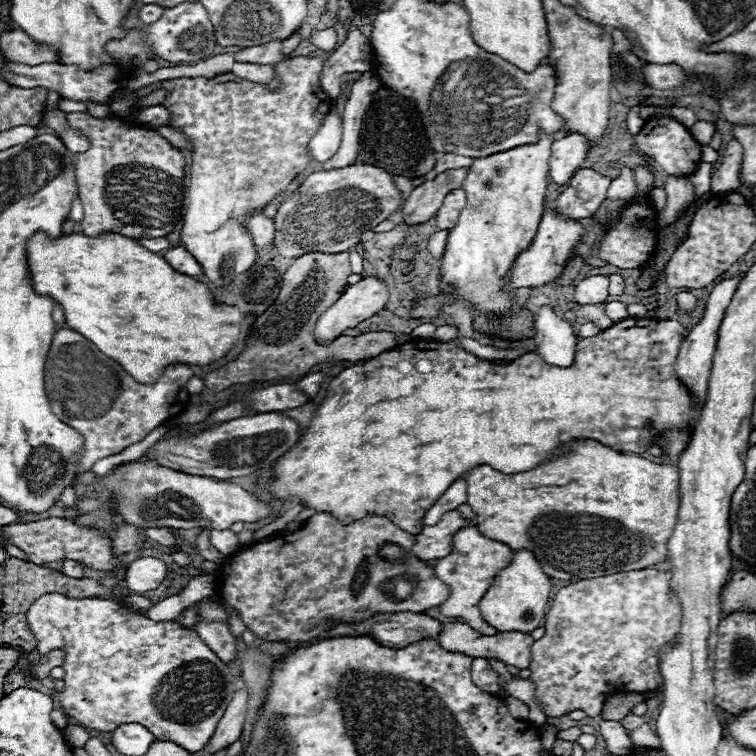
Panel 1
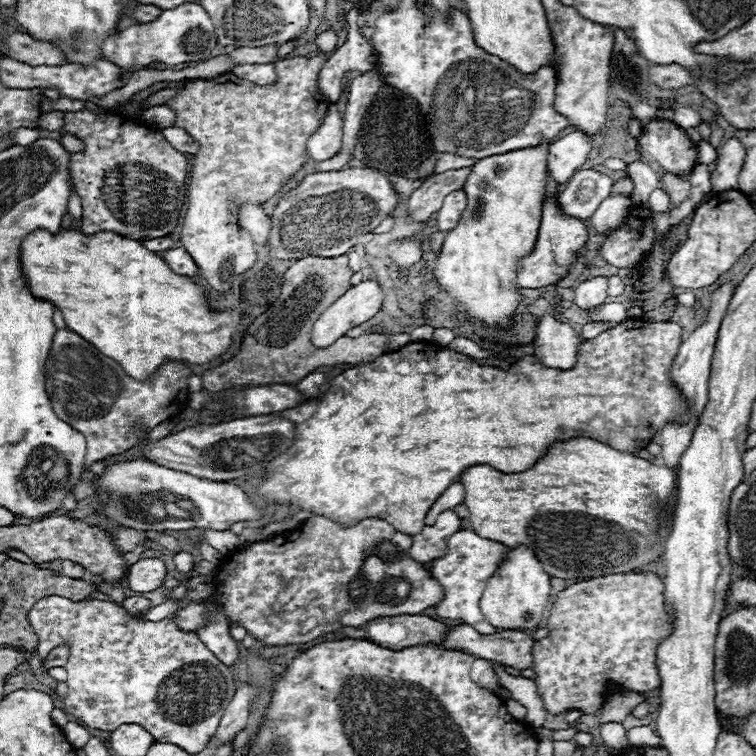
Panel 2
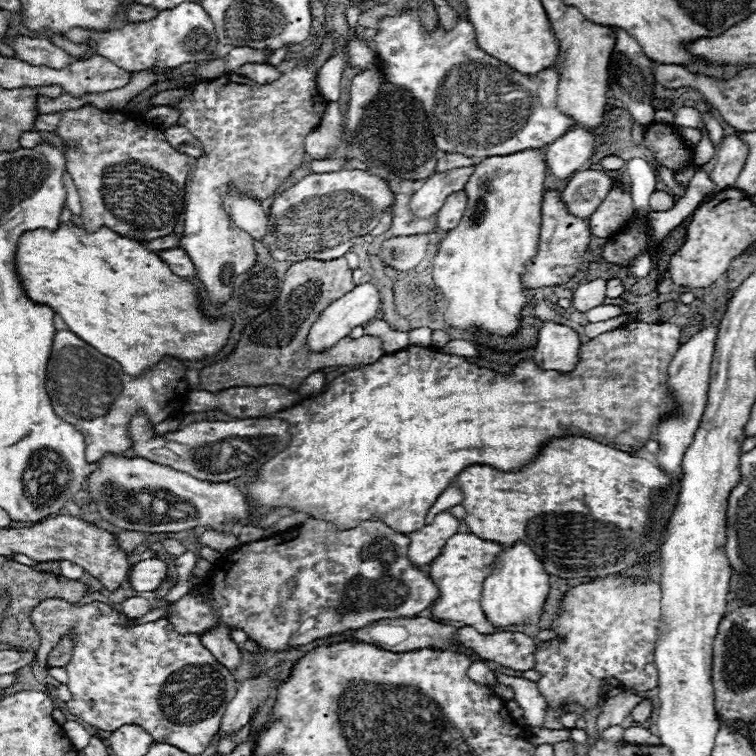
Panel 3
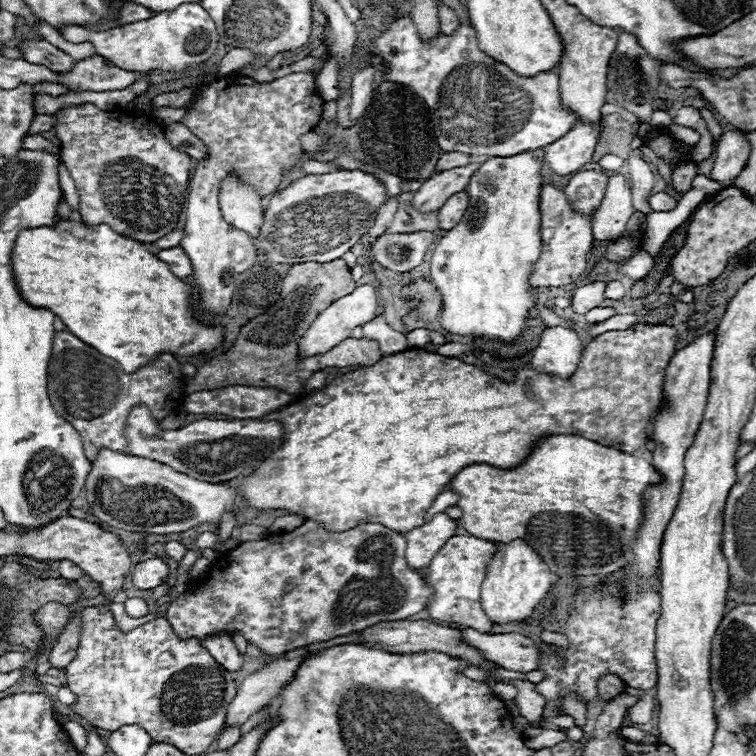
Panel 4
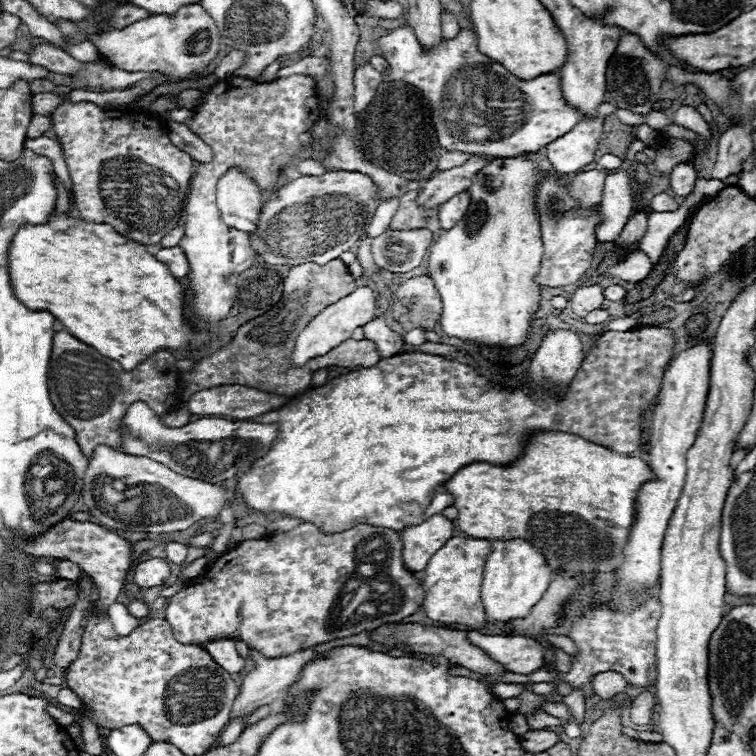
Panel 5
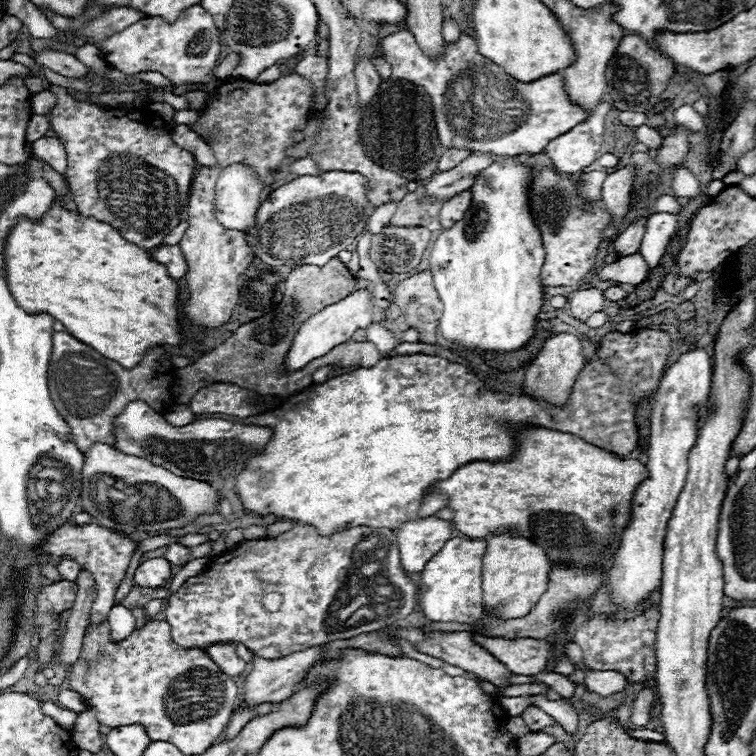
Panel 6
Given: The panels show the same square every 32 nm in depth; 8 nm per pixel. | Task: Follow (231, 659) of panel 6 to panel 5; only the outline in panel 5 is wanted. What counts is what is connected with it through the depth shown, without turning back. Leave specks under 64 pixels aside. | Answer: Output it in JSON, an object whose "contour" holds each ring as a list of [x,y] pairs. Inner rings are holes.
{"contour":[[[222,638],[222,640],[210,640],[204,644],[204,648],[208,650],[208,654],[214,658],[214,662],[218,662],[226,672],[236,674],[244,668],[244,658],[236,652],[234,640]]]}

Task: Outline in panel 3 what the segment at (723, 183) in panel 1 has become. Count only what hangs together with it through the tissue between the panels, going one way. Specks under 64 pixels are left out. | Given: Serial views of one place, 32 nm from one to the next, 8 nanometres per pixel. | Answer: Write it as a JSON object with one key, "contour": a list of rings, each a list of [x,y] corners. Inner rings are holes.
{"contour":[[[726,136],[716,148],[716,166],[710,174],[710,180],[716,184],[716,190],[728,190],[736,186],[736,178],[746,162],[748,146],[736,136]]]}

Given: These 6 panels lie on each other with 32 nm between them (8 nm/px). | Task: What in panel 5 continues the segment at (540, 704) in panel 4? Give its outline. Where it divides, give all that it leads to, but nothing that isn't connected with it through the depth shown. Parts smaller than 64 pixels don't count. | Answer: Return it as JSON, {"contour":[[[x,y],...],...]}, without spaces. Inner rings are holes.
{"contour":[[[524,690],[518,698],[522,700],[522,704],[520,704],[520,714],[524,714],[524,716],[532,714],[534,710],[540,710],[540,704],[542,704],[542,700],[544,700],[542,696],[534,694],[532,690]]]}

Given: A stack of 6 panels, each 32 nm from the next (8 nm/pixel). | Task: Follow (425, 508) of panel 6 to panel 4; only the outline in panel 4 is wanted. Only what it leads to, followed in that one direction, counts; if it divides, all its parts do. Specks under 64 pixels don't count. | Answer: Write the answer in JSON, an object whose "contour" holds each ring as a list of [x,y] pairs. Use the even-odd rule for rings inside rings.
{"contour":[[[446,488],[444,492],[440,492],[440,494],[436,496],[434,504],[432,504],[432,506],[428,508],[428,512],[426,512],[426,522],[430,522],[430,518],[434,518],[434,514],[440,514],[440,512],[444,512],[446,508],[456,506],[458,500],[460,500],[460,496],[458,496],[454,490],[450,490],[450,488]]]}

